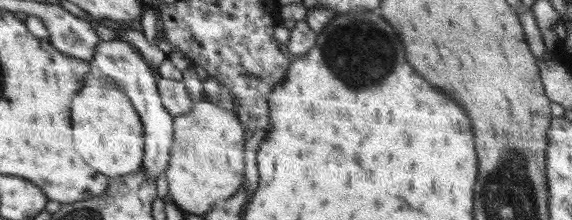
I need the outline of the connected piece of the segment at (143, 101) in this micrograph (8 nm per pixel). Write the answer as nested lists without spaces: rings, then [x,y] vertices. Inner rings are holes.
[[[102,41],[97,45],[97,51],[89,61],[92,67],[101,71],[104,75],[111,77],[118,88],[122,89],[129,96],[131,103],[138,110],[143,123],[146,126],[146,156],[143,158],[144,173],[148,177],[157,179],[161,173],[168,169],[170,163],[171,141],[174,141],[174,119],[164,105],[161,105],[158,85],[155,85],[153,71],[145,65],[145,59],[139,54],[138,49],[131,44],[114,41]]]

